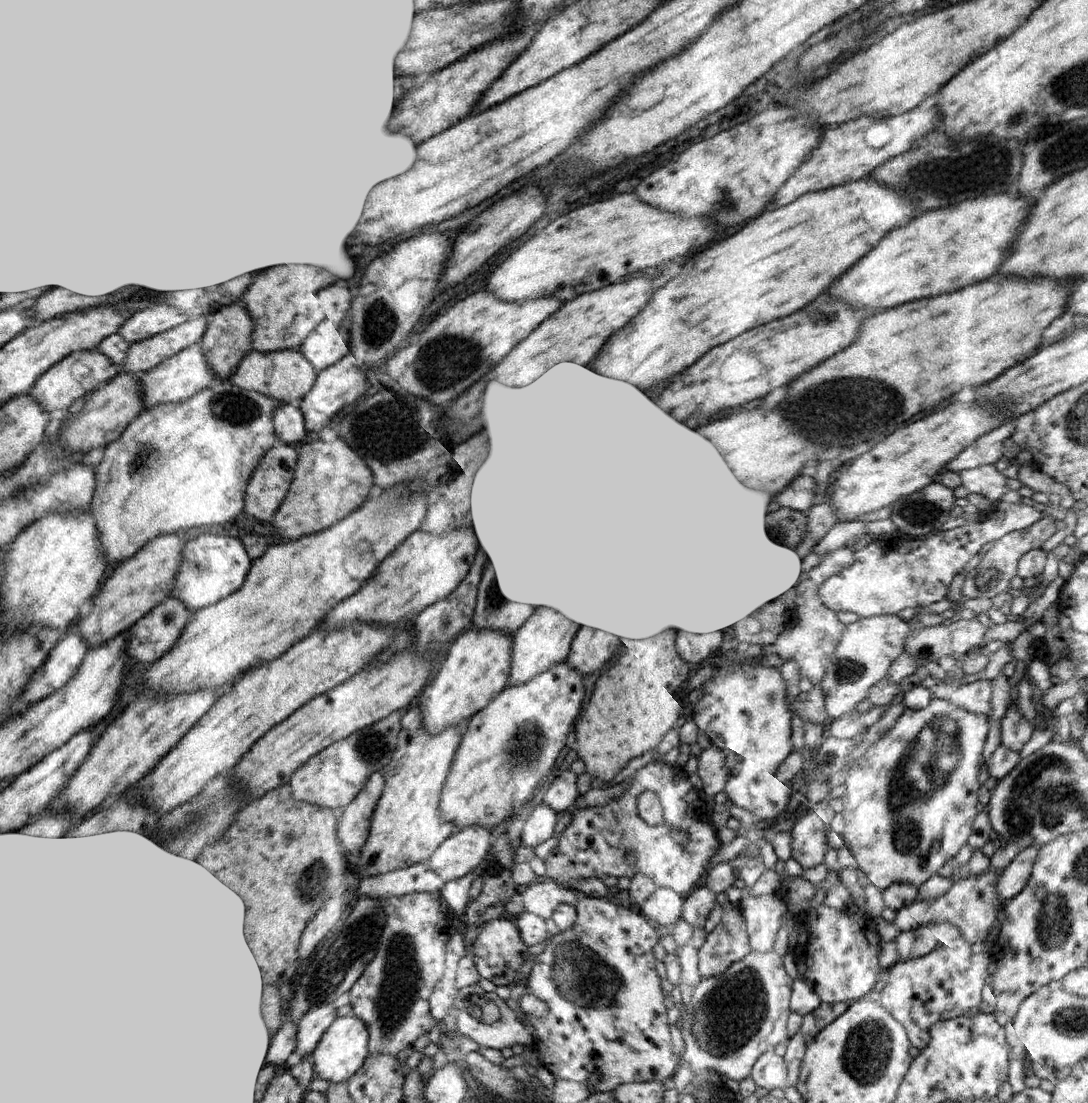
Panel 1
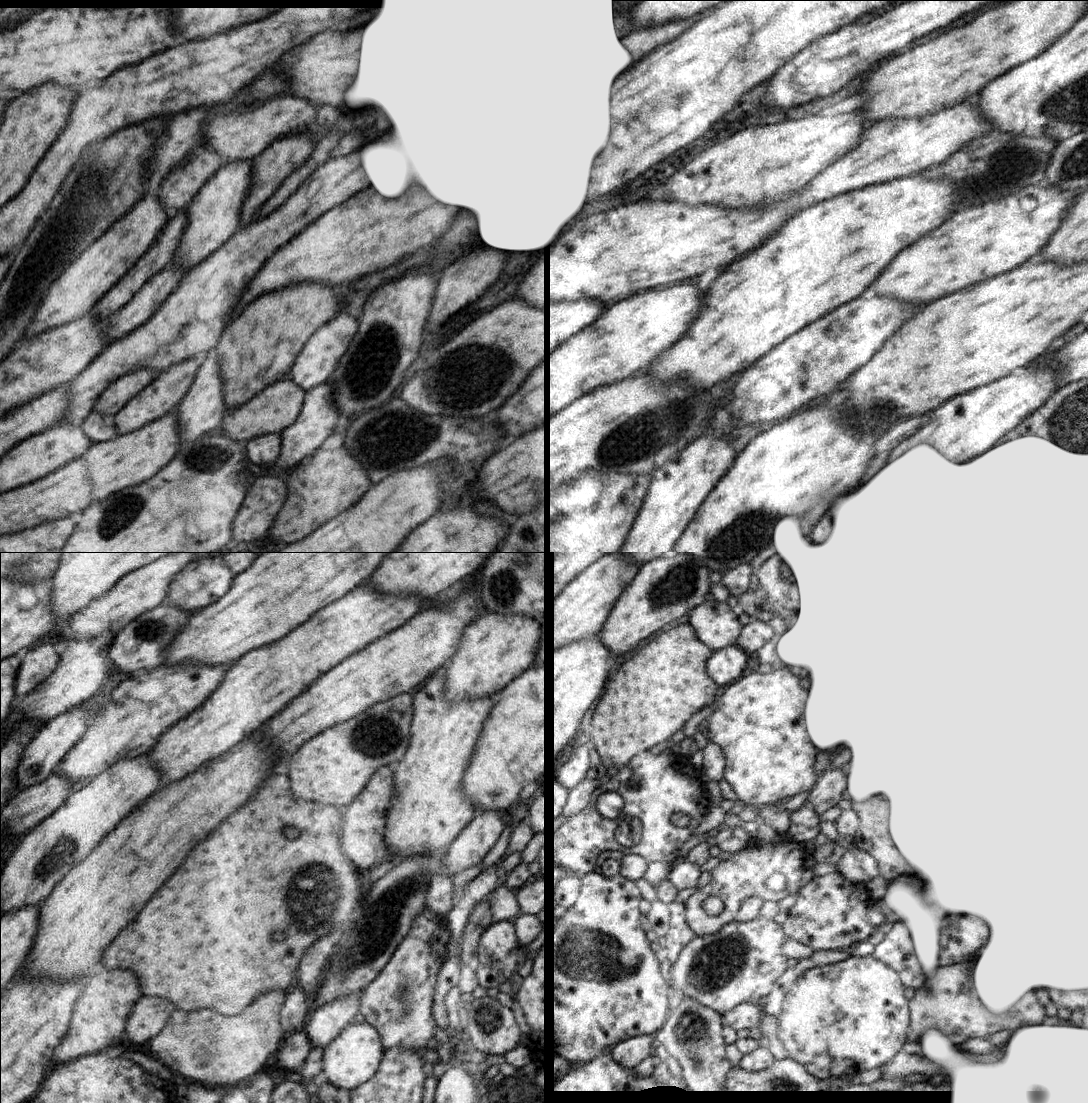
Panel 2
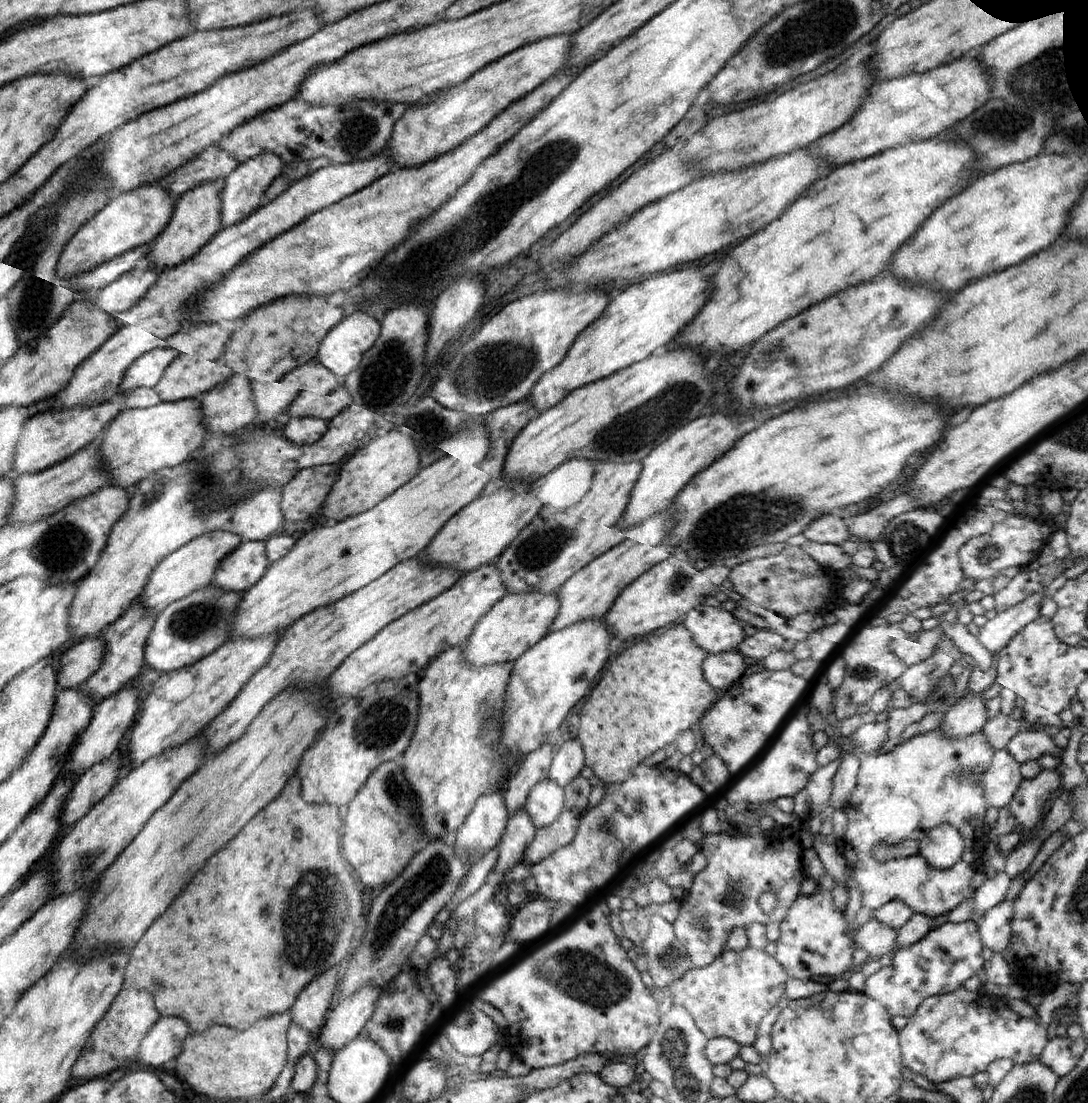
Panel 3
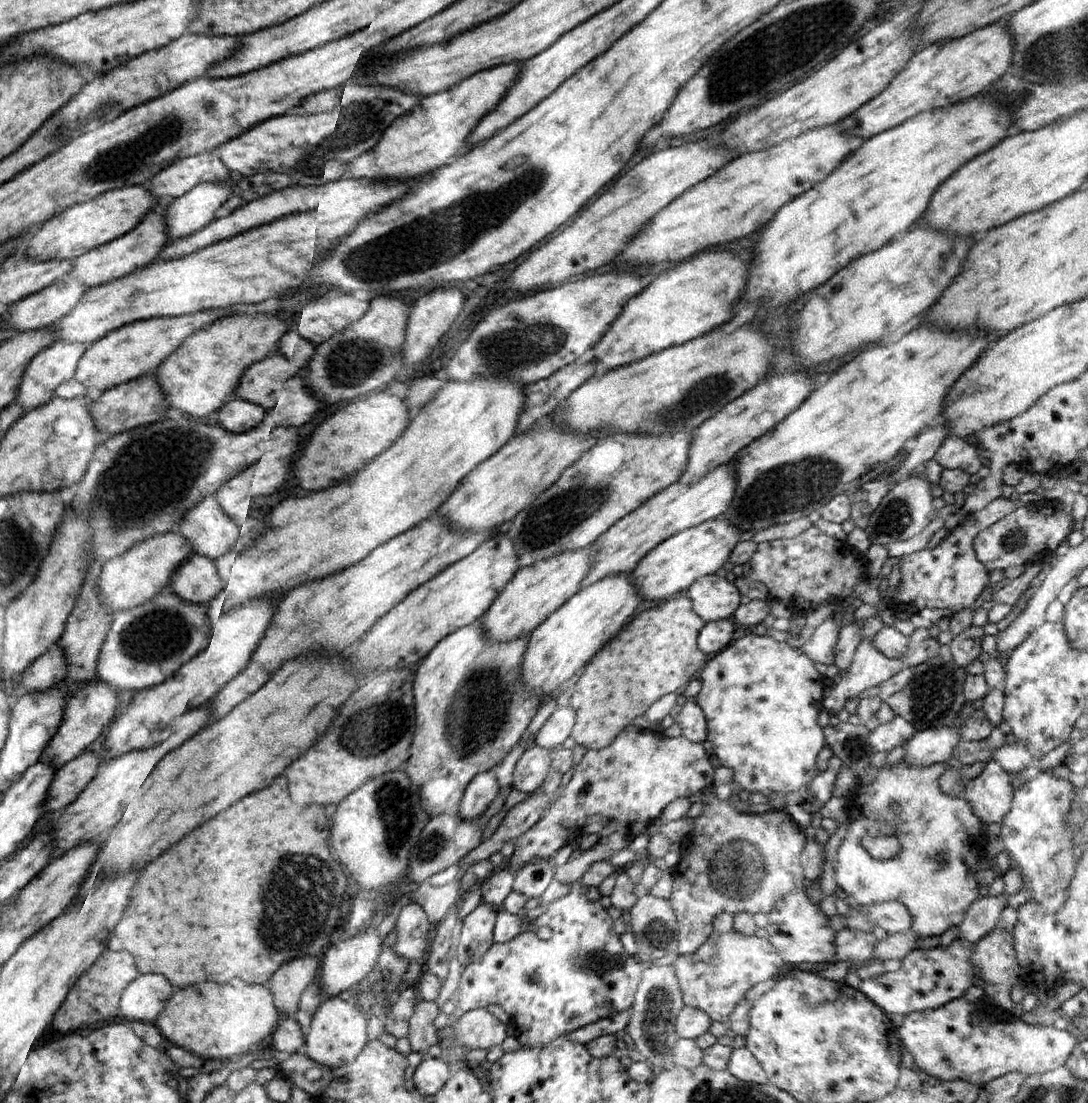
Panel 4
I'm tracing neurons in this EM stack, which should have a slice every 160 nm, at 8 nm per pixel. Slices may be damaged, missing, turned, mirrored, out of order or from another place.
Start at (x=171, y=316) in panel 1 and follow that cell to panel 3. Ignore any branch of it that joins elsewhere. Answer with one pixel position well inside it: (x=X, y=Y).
(x=149, y=371)

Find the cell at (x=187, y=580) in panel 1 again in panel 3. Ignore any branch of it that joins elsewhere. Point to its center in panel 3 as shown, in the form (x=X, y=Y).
(x=247, y=566)

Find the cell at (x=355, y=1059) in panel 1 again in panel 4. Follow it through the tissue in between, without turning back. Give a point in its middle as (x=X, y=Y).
(x=339, y=1035)

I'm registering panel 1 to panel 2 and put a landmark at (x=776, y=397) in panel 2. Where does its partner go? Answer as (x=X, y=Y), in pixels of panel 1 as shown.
(x=755, y=372)

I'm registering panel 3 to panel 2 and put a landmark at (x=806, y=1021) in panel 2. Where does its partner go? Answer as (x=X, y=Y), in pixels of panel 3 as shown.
(x=803, y=1055)

